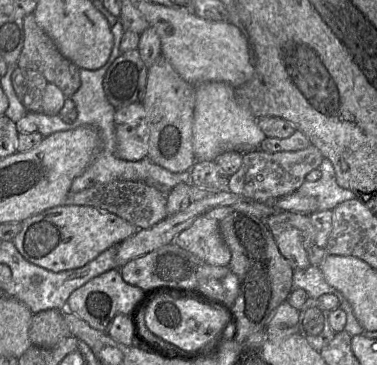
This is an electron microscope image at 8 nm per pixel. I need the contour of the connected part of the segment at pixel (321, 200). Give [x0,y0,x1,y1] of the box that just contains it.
[296,158,356,211]

